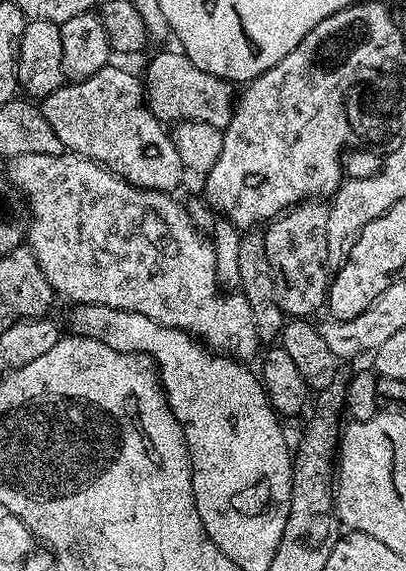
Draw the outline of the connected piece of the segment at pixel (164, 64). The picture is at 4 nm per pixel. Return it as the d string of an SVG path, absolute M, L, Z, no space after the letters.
M170 50L156 55L146 66L146 78L144 74L145 101L157 118L170 124L189 120L225 128L232 120L236 105L236 90L234 94L230 86L233 85L227 79L212 76L212 72L204 72L204 68L196 68L185 54L173 54Z

